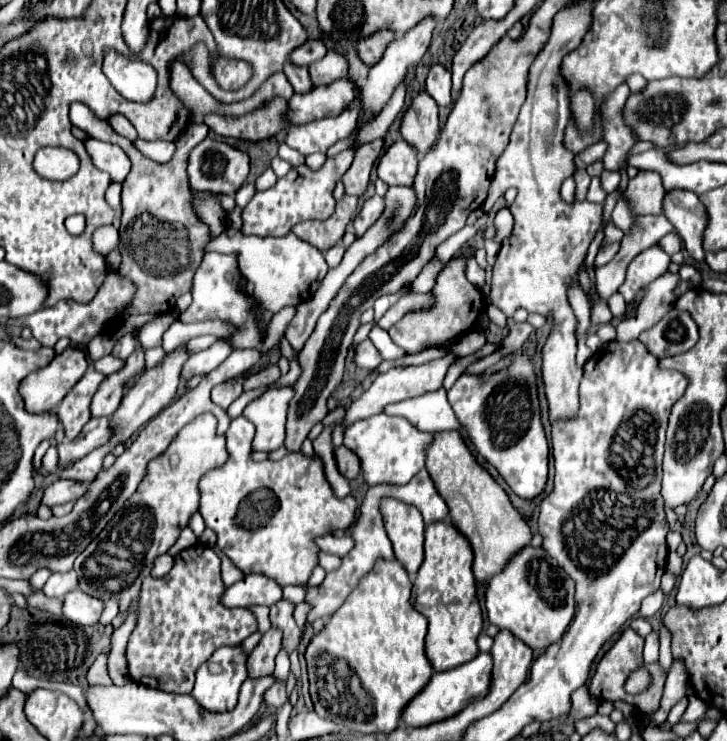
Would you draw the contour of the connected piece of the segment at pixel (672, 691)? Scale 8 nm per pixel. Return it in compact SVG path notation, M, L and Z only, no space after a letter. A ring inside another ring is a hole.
M677 659L677 661L673 661L673 665L669 667L667 681L665 681L665 693L663 693L663 699L661 699L661 707L659 707L659 711L657 711L655 715L651 715L651 717L647 719L647 723L651 723L651 725L661 725L661 723L667 719L671 707L673 707L681 697L685 697L685 683L687 683L687 671L685 671L685 667L683 667L683 661Z

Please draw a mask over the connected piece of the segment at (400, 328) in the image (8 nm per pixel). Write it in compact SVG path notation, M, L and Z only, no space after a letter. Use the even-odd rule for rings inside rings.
M465 257L453 259L437 277L437 283L433 287L433 295L437 297L437 305L431 311L425 313L413 313L405 315L395 327L389 329L389 335L395 345L405 349L409 355L417 355L431 343L443 343L449 339L455 339L479 325L479 319L487 307L485 295L479 287L471 285L465 279Z

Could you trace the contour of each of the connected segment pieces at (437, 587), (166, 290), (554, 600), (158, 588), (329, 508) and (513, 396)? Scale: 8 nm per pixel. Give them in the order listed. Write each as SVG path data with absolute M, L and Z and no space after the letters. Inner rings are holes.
M439 521L425 527L425 561L413 583L413 607L429 621L425 653L431 667L437 671L459 667L479 653L475 641L481 633L483 617L471 565L471 545L455 531L451 521Z
M83 103L71 105L69 119L89 137L119 145L133 163L131 173L123 181L123 215L119 227L121 265L117 269L119 275L131 279L131 283L135 283L137 287L135 295L131 297L131 303L127 303L127 315L153 315L173 311L177 297L191 291L191 277L203 259L205 243L211 239L207 237L209 229L191 211L191 191L185 173L189 151L207 137L209 127L189 123L177 139L177 151L173 159L169 163L155 163L143 157L131 141L117 135L107 121L95 119L95 115L91 115L91 109L83 107Z
M529 545L509 561L505 571L489 581L485 591L487 617L491 625L511 631L511 635L527 643L527 647L533 651L543 651L555 643L559 635L563 635L573 619L573 593L575 583L557 565L557 561L551 559L543 549L533 549Z
M195 545L181 551L175 557L173 569L161 577L147 577L143 581L137 605L137 625L127 643L129 675L133 681L143 683L153 689L165 689L171 693L189 693L193 687L193 677L199 665L203 665L219 647L237 647L243 639L257 631L257 621L247 609L227 609L219 603L225 591L221 583L221 559L207 545Z
M245 417L231 419L231 425L227 429L227 451L229 459L223 467L217 467L215 471L209 471L199 481L199 493L201 493L201 505L199 513L205 519L205 525L217 533L217 547L231 559L231 563L243 573L243 575L265 575L273 579L279 587L287 585L305 585L313 567L317 565L317 545L313 543L313 537L327 535L331 529L349 529L355 521L355 509L357 501L349 495L347 499L337 499L323 475L323 465L319 457L307 459L303 453L291 453L285 455L281 461L265 461L255 463L251 461L251 441L253 441L253 425ZM263 491L271 491L277 497L277 505L273 511L265 511L261 503ZM245 501L245 513L241 517L241 523L245 527L237 525L237 511L239 505Z
M517 355L509 369L493 375L485 385L477 375L461 375L449 389L449 403L475 449L497 467L521 499L535 499L545 491L549 445L539 419L537 377L529 357Z

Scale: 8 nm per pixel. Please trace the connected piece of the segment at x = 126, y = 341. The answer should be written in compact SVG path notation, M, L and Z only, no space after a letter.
M128 333L121 337L119 342L115 345L112 354L120 359L126 360L135 350L136 344L131 333Z

